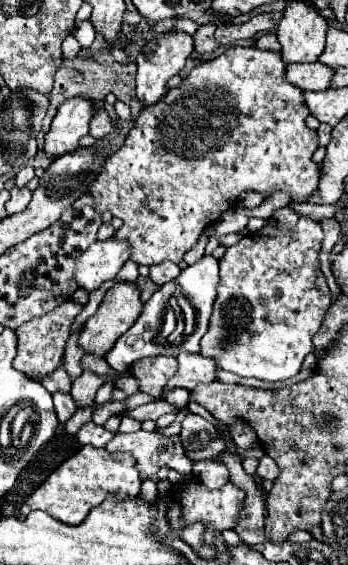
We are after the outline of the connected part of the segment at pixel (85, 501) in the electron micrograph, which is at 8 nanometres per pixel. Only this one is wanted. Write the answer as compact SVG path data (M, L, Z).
M83 446L77 454L65 460L27 500L31 510L45 510L49 516L65 524L81 524L87 512L105 500L109 492L117 496L137 496L141 492L141 478L127 452L107 452L105 448Z

